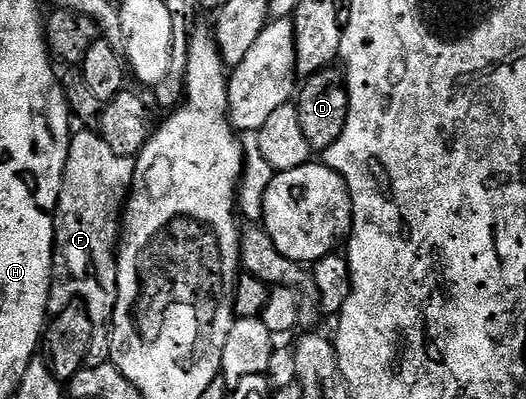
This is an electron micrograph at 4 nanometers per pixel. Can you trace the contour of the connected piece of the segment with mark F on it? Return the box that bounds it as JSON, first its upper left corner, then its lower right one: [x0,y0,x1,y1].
[50,130,135,367]

